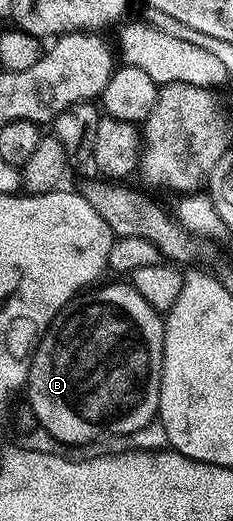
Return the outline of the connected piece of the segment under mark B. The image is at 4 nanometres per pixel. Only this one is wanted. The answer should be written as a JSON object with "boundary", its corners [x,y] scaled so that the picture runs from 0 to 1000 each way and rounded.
{"boundary":[[[554,543],[472,545],[459,553],[416,553],[322,568],[258,595],[258,603],[240,603],[240,610],[202,626],[197,639],[180,643],[159,668],[146,670],[142,683],[129,685],[129,724],[112,727],[103,747],[107,758],[129,758],[124,789],[142,791],[150,808],[176,821],[206,825],[206,833],[223,833],[223,841],[258,841],[258,848],[279,852],[356,852],[459,833],[515,837],[528,829],[601,825],[601,818],[635,818],[635,810],[665,804],[678,795],[695,689],[704,687],[704,641],[712,639],[700,608],[648,583],[618,580],[618,572],[601,572],[601,564]]]}

